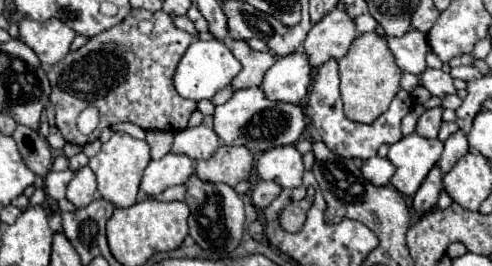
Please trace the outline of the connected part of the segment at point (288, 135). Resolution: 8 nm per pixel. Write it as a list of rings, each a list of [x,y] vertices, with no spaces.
[[[260,88],[236,90],[228,102],[216,106],[214,132],[226,146],[246,146],[250,152],[266,152],[274,146],[298,142],[304,132],[304,112],[294,104],[266,100]]]

